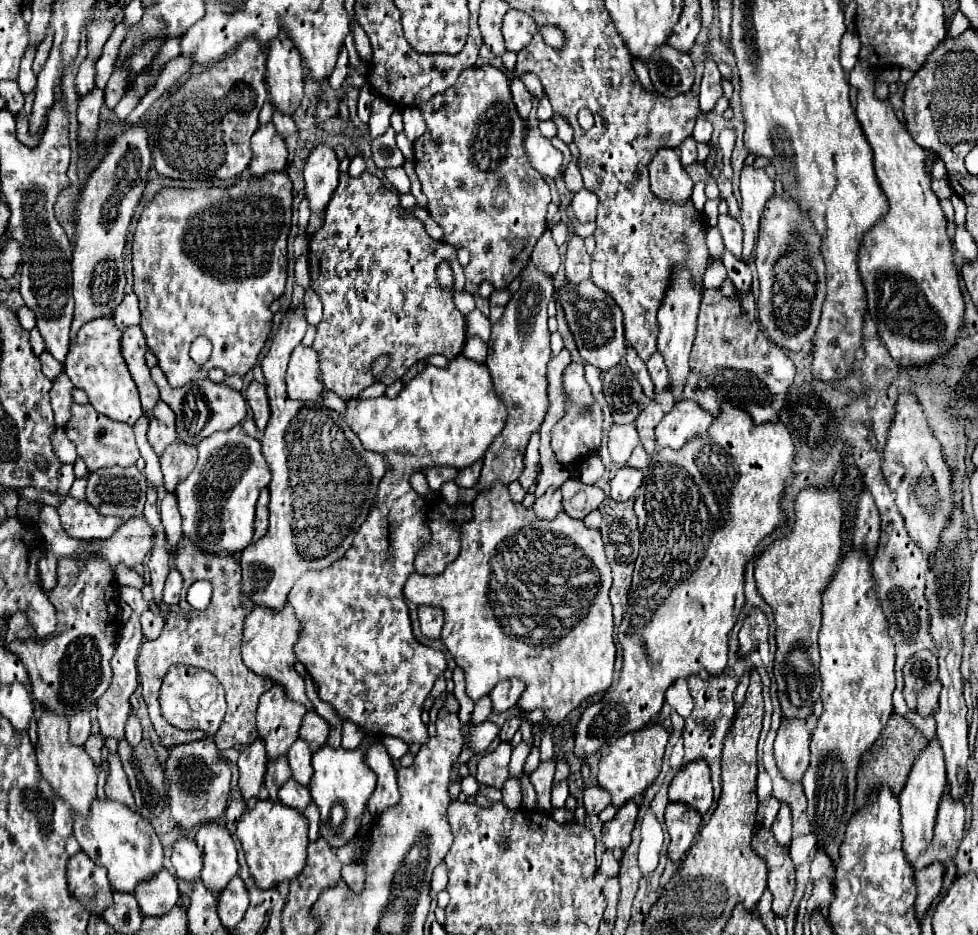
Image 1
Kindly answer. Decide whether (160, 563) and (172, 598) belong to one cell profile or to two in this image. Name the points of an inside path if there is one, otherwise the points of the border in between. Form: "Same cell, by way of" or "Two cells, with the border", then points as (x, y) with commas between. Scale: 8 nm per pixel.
Two cells, with the border (161, 600), (163, 598), (163, 589), (165, 586), (165, 581), (168, 577), (168, 574), (170, 573), (171, 565)

